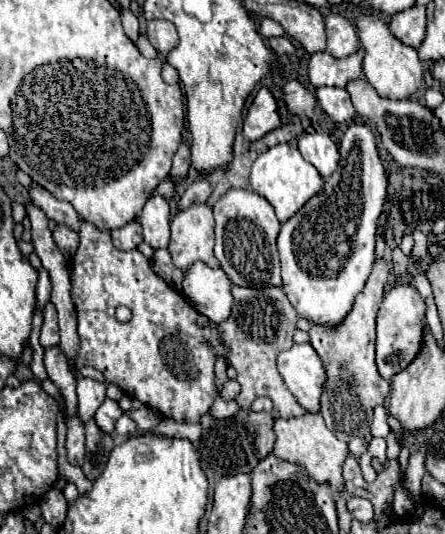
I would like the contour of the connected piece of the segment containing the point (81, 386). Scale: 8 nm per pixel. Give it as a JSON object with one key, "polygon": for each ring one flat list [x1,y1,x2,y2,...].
{"polygon":[[77,377,76,394,79,397,79,409,77,409,79,417,87,423,95,415,101,401,105,399,105,383]]}

